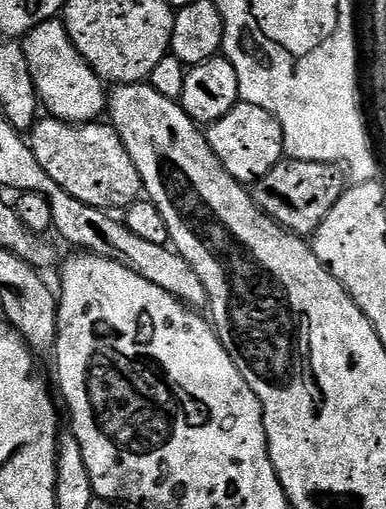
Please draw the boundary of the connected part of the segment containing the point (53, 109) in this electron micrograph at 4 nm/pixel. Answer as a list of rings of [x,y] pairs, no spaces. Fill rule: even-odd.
[[[51,19],[32,27],[26,32],[25,37],[21,38],[24,59],[28,59],[28,71],[32,71],[32,83],[38,92],[38,100],[41,108],[49,116],[58,121],[67,121],[70,125],[89,125],[97,122],[98,117],[107,112],[108,109],[108,89],[102,78],[92,71],[92,67],[82,56],[80,51],[72,43],[72,39],[66,30],[65,20]]]

